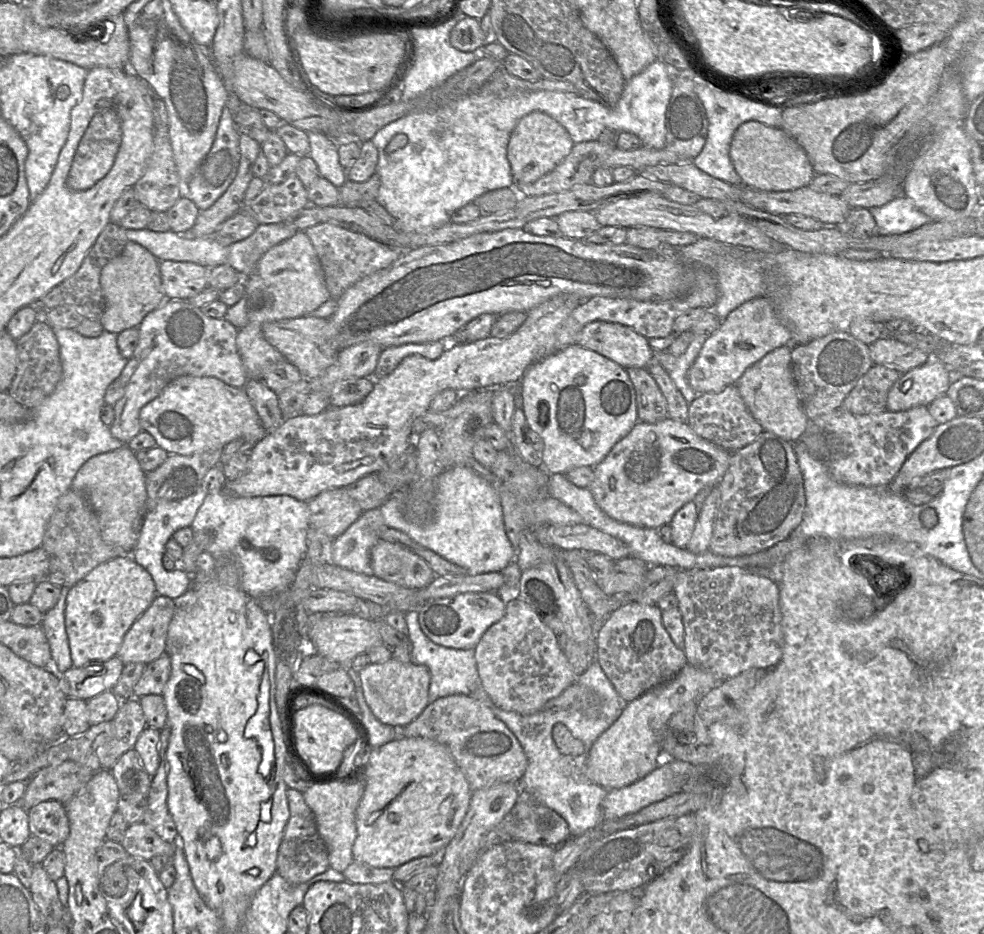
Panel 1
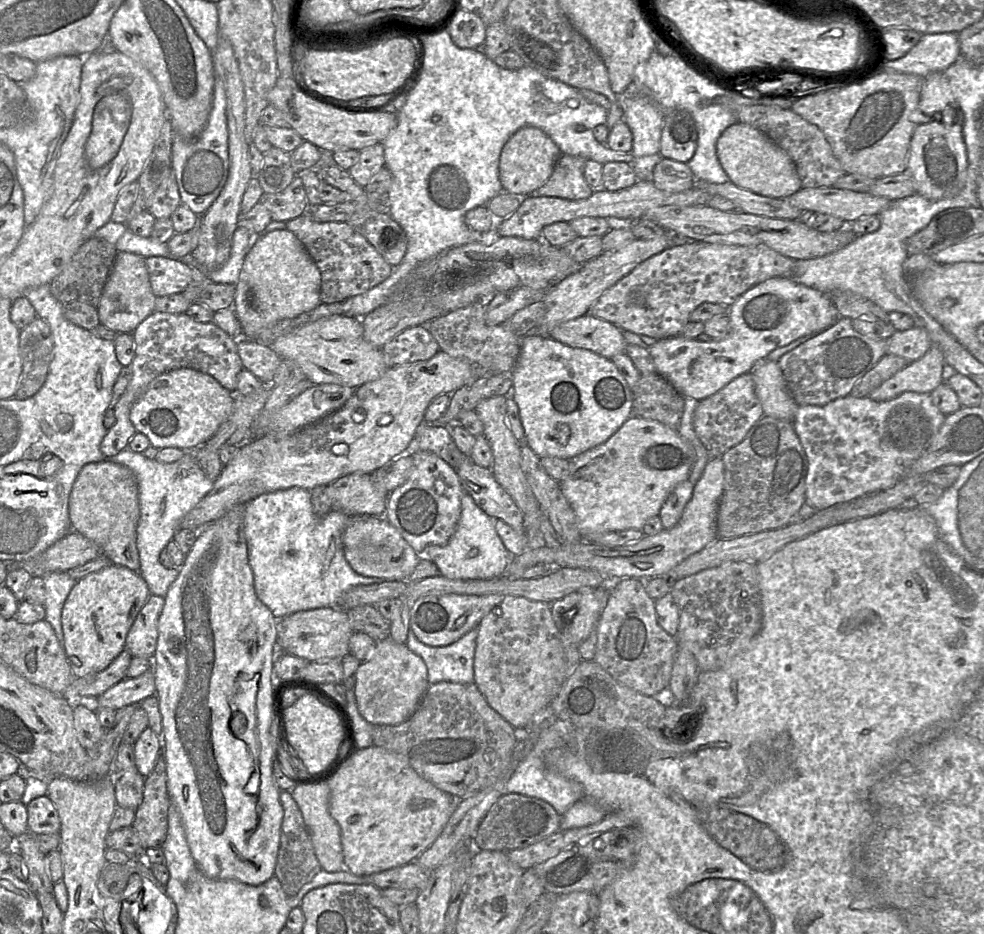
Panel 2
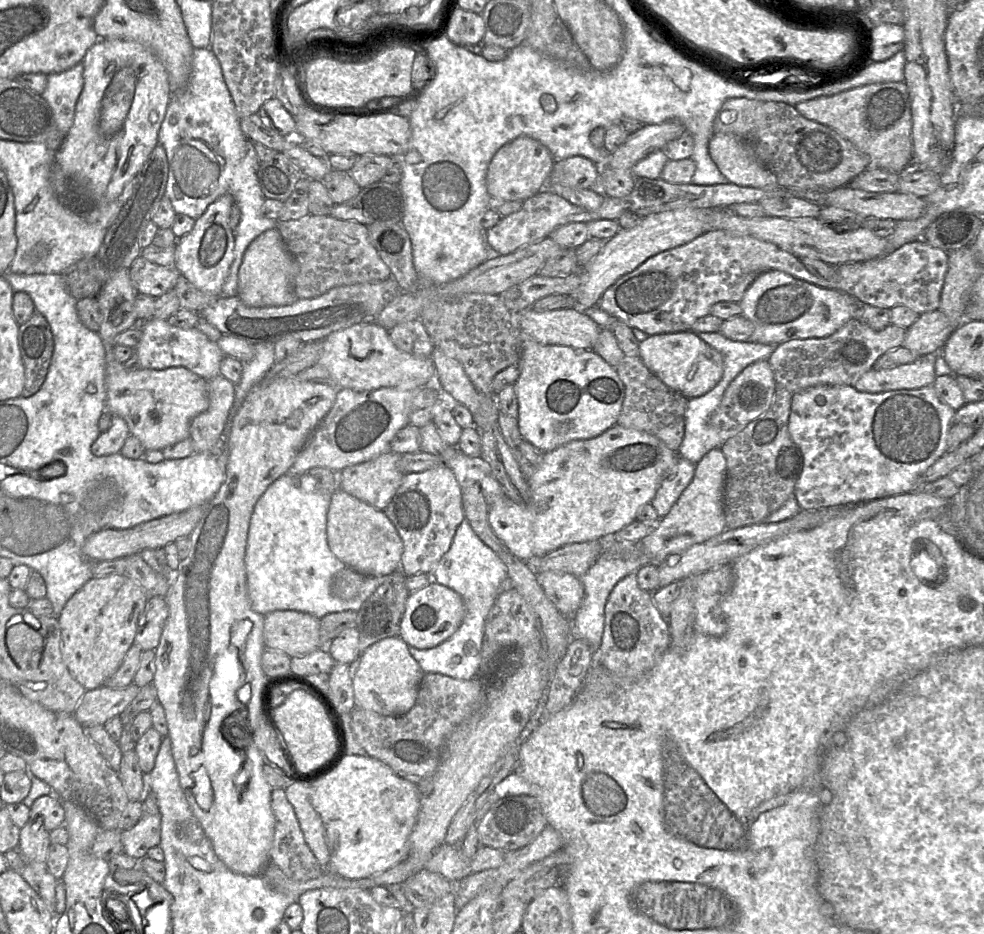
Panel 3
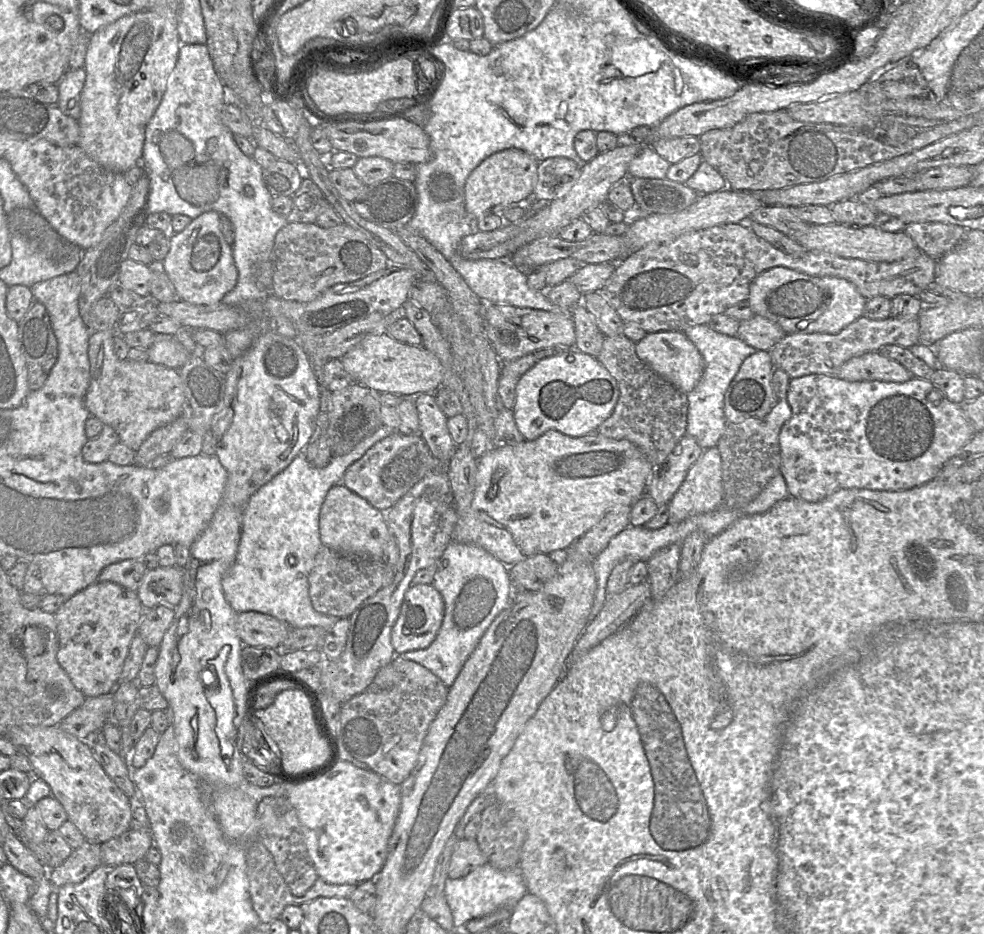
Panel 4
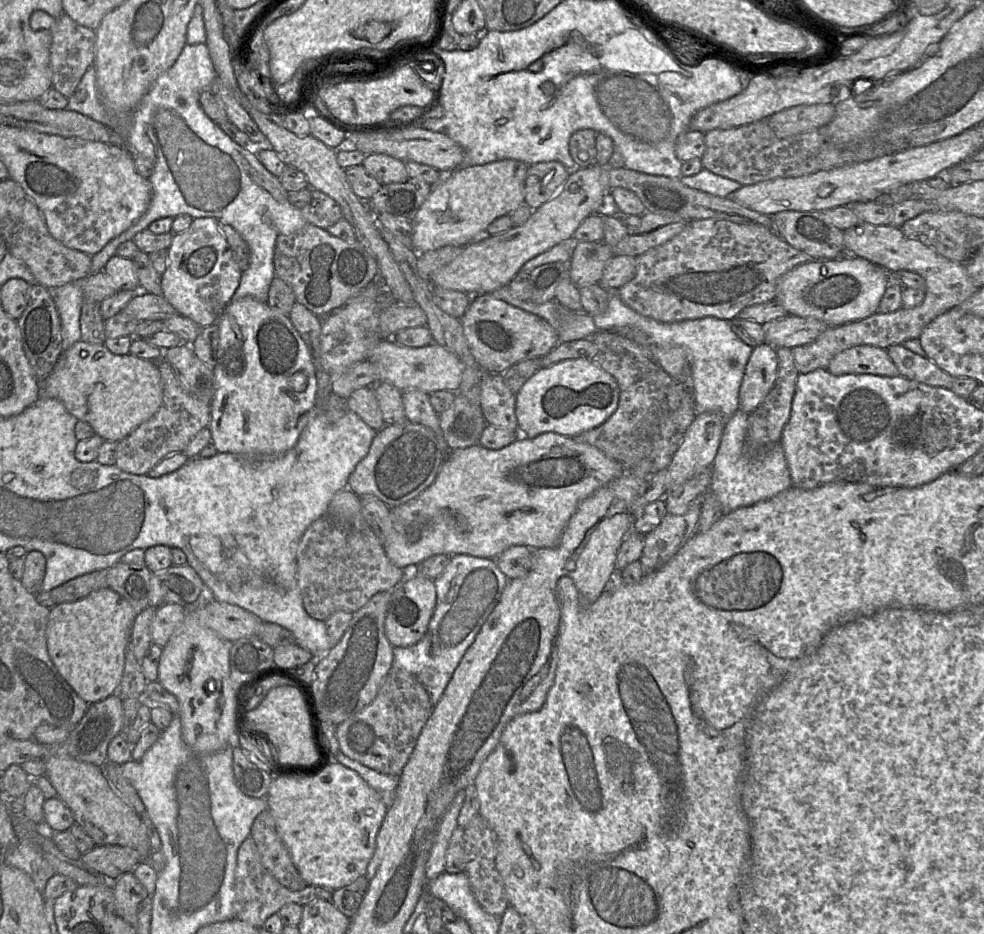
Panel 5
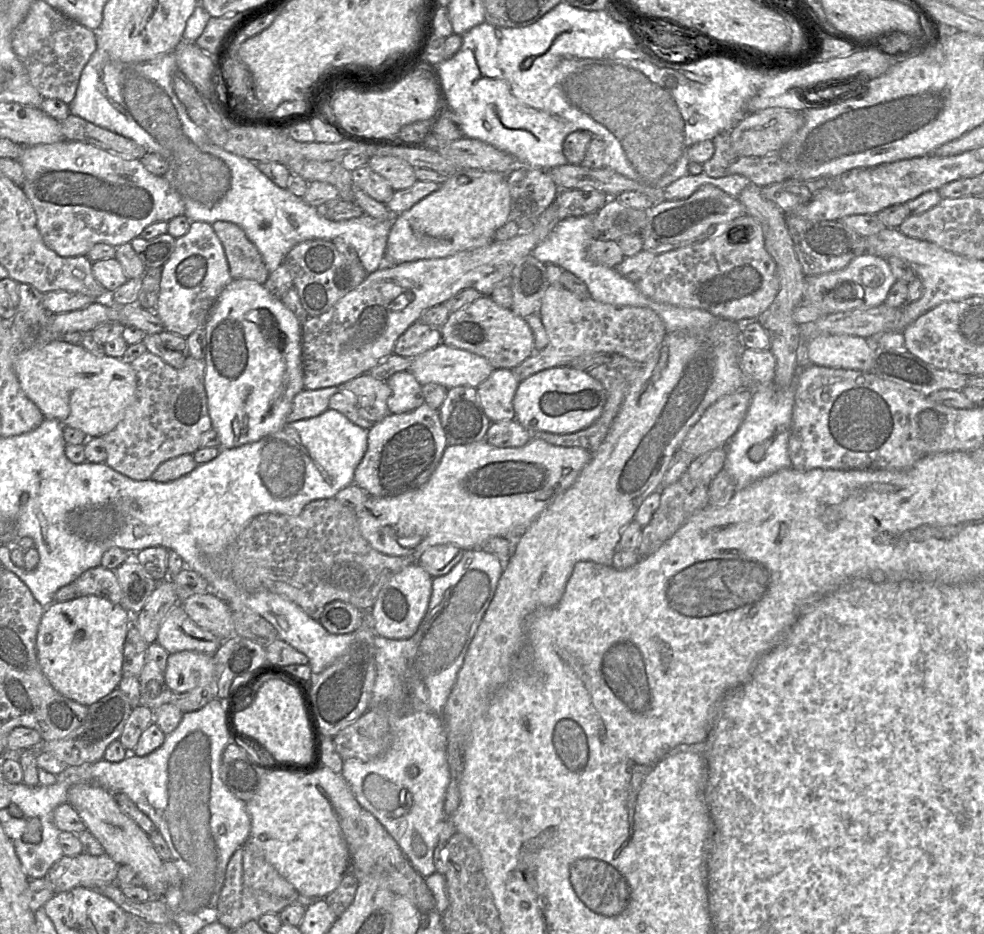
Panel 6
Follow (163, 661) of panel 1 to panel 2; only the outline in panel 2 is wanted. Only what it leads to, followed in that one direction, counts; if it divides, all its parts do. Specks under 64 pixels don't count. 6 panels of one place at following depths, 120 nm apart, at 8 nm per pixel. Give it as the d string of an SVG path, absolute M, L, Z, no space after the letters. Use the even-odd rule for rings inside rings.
M153 668L135 678L124 678L96 698L98 708L118 710L130 704L140 704L145 698L155 695Z

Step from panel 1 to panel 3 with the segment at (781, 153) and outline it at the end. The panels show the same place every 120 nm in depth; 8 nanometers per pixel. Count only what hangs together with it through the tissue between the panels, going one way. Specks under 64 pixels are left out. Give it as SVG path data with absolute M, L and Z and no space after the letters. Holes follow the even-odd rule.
M714 134L709 142L709 154L732 184L766 191L779 188L774 174L758 162L747 144L733 135Z

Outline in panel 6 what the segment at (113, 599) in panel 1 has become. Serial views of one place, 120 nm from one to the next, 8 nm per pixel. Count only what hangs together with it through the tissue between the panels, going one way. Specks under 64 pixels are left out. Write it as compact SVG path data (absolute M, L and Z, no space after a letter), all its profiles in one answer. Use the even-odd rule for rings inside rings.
M96 595L54 602L41 618L36 650L40 667L53 688L84 706L91 706L118 688L123 652L133 616L121 604Z

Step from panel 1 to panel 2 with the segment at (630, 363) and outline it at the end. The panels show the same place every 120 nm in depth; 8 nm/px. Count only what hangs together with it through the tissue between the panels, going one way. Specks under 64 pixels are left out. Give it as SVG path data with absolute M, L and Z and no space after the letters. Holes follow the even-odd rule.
M590 314L557 325L548 336L570 347L584 348L608 359L625 353L628 345L618 326Z

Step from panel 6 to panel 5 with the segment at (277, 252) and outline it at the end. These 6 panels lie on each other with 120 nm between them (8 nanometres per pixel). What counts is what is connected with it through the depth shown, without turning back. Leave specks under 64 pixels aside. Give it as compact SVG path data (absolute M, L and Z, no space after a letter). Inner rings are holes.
M205 43L186 44L175 63L155 80L137 105L124 147L135 156L145 157L153 163L154 171L149 178L152 189L151 201L145 213L135 223L111 240L99 253L93 255L90 274L97 274L103 270L122 243L132 240L138 232L146 230L155 220L175 218L182 214L189 215L192 219L208 217L234 228L250 248L249 267L242 272L232 300L251 297L267 302L269 287L275 277L276 240L280 235L291 235L299 231L307 222L302 216L301 209L289 203L288 192L278 178L259 162L254 149L249 151L236 144L203 111L199 103L200 94L211 89L216 76ZM93 65L88 67L74 93L68 98L66 109L109 126L109 114L99 96L96 71Z

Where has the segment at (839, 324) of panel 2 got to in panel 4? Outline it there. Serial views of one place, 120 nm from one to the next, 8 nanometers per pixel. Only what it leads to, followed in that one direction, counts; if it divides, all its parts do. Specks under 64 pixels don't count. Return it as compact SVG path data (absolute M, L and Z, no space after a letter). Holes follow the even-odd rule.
M861 316L837 334L810 333L786 335L776 345L774 345L769 352L775 368L779 368L786 372L791 379L810 374L835 376L838 369L845 362L855 356L878 351L887 345L898 345L904 348L910 348L911 346L918 344L919 333L920 326L918 317L910 320L900 320L893 317L883 320L872 320L865 316Z

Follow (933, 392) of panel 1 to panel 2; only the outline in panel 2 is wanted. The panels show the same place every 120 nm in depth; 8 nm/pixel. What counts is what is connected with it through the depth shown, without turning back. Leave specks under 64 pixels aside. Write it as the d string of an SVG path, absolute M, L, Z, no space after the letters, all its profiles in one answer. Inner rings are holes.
M931 345L923 357L909 362L902 370L872 391L869 398L876 402L885 402L905 392L931 393L944 382L942 379L944 365L941 349Z

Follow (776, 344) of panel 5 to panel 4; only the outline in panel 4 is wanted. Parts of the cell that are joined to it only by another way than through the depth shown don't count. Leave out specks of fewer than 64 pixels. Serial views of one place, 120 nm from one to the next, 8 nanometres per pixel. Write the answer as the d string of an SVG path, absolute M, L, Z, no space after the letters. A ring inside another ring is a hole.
M762 316L741 321L737 333L741 341L763 351L771 350L785 336L786 333L777 323Z

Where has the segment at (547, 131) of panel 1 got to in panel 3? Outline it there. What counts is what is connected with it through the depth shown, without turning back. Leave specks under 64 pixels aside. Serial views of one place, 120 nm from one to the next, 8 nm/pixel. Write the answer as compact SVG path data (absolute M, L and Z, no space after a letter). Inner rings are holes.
M519 136L503 145L491 159L486 175L492 205L503 201L524 201L540 192L548 182L554 162L548 148L528 136Z

